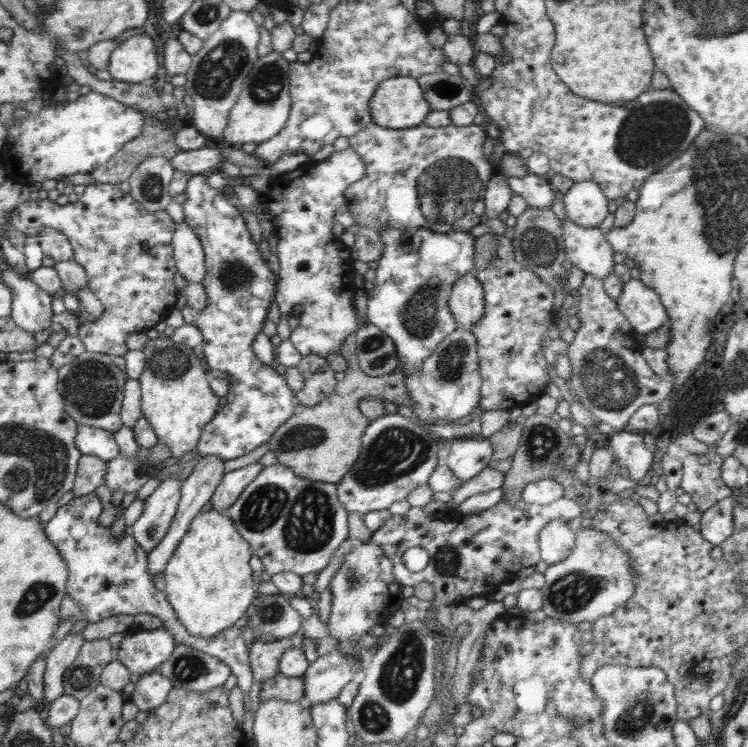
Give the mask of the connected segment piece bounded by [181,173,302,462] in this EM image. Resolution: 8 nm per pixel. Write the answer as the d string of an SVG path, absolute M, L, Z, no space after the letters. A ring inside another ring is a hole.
M209 173L194 174L189 177L184 190L186 201L181 204L185 221L194 229L202 243L205 256L206 276L202 279L207 296L207 304L201 311L195 313L193 324L196 325L203 336L203 353L206 364L214 370L227 372L232 378L228 382L230 387L225 406L219 408L217 415L203 429L197 444L197 454L201 457L216 456L223 462L236 459L252 452L257 446L264 444L272 438L278 428L286 423L302 406L291 389L286 385L284 375L276 372L274 366L266 366L254 354L252 340L263 332L262 324L268 316L270 302L275 299L277 290L276 276L268 267L265 246L258 246L252 240L246 220L237 207L229 203L225 194L213 188L208 183Z

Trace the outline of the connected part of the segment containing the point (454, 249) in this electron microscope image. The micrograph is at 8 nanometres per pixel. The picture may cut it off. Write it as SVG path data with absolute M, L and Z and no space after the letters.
M384 227L380 229L379 234L384 249L382 249L382 256L377 260L376 277L367 287L366 322L377 326L392 338L399 354L398 360L400 360L396 367L402 368L404 376L408 377L420 369L422 361L434 353L443 338L446 338L453 330L460 328L448 308L448 299L454 282L474 269L476 238L470 234L469 230L434 233L422 227Z

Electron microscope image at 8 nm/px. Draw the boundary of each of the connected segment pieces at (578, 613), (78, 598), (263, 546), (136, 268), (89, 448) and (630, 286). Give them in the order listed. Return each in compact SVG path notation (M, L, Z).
M581 527L575 533L575 546L572 553L559 563L548 565L544 576L545 585L540 589L543 598L543 607L541 609L548 617L578 625L579 622L594 623L596 619L612 614L617 608L624 608L626 602L636 592L634 578L638 576L638 573L632 569L630 553L620 544L617 544L612 536L594 528Z
M94 493L74 497L67 504L60 506L51 520L45 524L45 534L54 544L68 567L66 596L60 606L62 620L68 617L98 622L117 614L153 614L163 622L177 645L204 652L219 658L231 669L237 678L237 686L243 696L250 694L253 673L249 664L247 644L242 636L242 626L228 627L213 637L194 636L180 623L174 607L170 606L166 593L158 590L148 574L148 552L134 541L130 530L127 536L116 541L106 528L98 525L102 503Z
M276 463L265 470L242 490L242 494L230 508L222 511L229 516L238 533L250 545L250 550L262 561L268 574L295 572L300 576L320 574L334 557L338 546L349 541L348 514L338 499L334 483L313 481L297 476L284 464Z
M88 183L78 202L64 206L49 199L37 199L33 202L28 200L27 203L18 204L10 212L9 221L27 237L38 238L38 231L42 227L50 227L66 235L70 241L73 259L84 268L88 276L88 287L104 306L101 317L83 316L80 329L76 333L82 339L86 351L104 353L112 357L124 356L129 350L126 347L126 338L130 334L153 328L175 308L178 291L174 285L177 268L173 257L172 239L176 224L165 210L144 209L130 193L122 192L119 184Z
M79 425L75 443L81 455L96 456L110 463L120 456L113 434L102 428Z
M630 279L622 284L622 296L616 300L618 308L622 311L622 314L628 319L630 326L636 332L636 334L647 335L654 330L669 324L668 311L666 307L660 302L660 295L654 289L646 286L640 279Z

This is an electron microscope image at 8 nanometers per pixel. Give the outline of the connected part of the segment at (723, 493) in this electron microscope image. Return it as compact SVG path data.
M714 451L708 455L690 454L681 461L683 478L680 482L686 494L690 494L699 512L706 512L718 501L732 496L732 489L721 478L723 458Z

